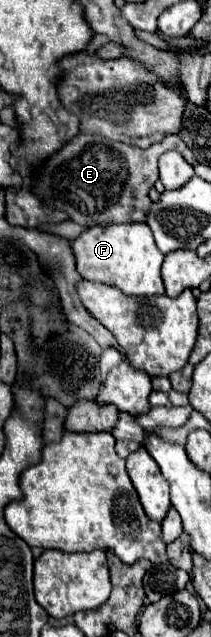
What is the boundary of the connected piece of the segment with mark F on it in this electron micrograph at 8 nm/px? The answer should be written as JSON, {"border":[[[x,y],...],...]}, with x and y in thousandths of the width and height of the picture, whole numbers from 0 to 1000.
{"border":[[[697,352],[441,355],[346,380],[346,399],[365,405],[365,427],[403,440],[555,449],[602,465],[744,465],[782,458],[763,440],[763,414],[782,402],[735,386],[725,364]]]}

